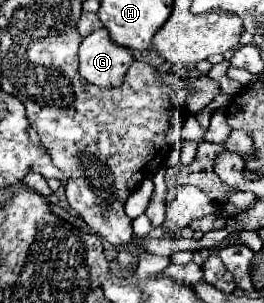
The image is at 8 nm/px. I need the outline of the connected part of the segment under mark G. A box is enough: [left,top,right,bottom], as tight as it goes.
[79,29,133,87]

